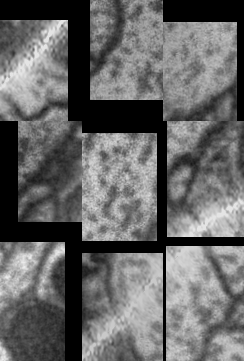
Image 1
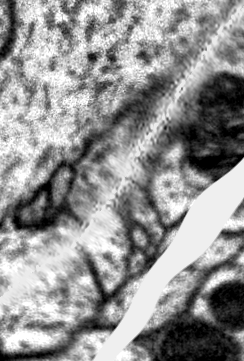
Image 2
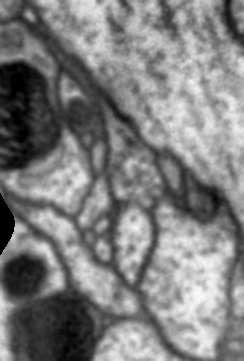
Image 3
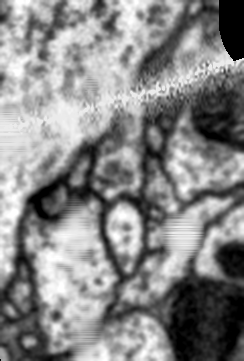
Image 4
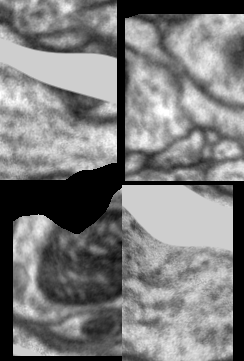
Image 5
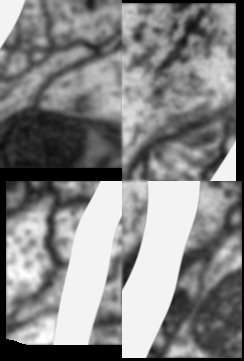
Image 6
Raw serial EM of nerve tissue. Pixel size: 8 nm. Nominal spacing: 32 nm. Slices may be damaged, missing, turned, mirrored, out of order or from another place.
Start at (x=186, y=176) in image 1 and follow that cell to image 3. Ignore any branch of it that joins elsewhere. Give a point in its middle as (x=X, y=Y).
(x=170, y=171)

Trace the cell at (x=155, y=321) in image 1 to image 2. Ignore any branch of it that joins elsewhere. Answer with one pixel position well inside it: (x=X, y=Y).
(x=40, y=283)

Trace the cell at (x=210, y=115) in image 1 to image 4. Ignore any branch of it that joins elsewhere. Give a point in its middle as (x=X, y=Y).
(x=58, y=199)

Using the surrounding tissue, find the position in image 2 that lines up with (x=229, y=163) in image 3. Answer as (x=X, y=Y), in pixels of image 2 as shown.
(x=4, y=181)

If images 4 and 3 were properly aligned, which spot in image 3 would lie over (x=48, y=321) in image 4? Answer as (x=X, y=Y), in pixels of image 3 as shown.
(x=215, y=327)

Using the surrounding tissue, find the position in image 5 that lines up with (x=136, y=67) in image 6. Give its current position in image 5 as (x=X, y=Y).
(x=186, y=302)

